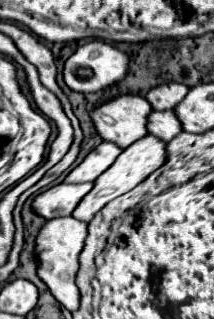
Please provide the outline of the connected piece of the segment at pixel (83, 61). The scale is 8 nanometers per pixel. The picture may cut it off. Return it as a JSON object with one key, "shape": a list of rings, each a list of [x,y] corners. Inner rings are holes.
{"shape":[[[92,40],[80,46],[64,64],[64,82],[76,92],[98,92],[118,84],[128,74],[128,54]]]}

